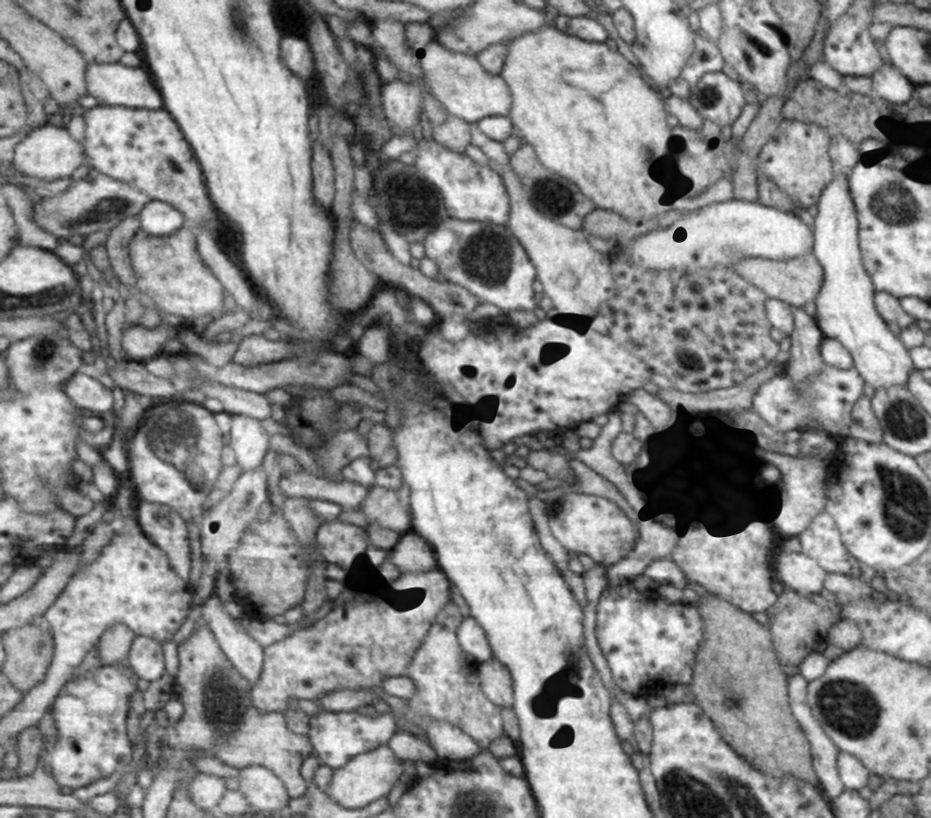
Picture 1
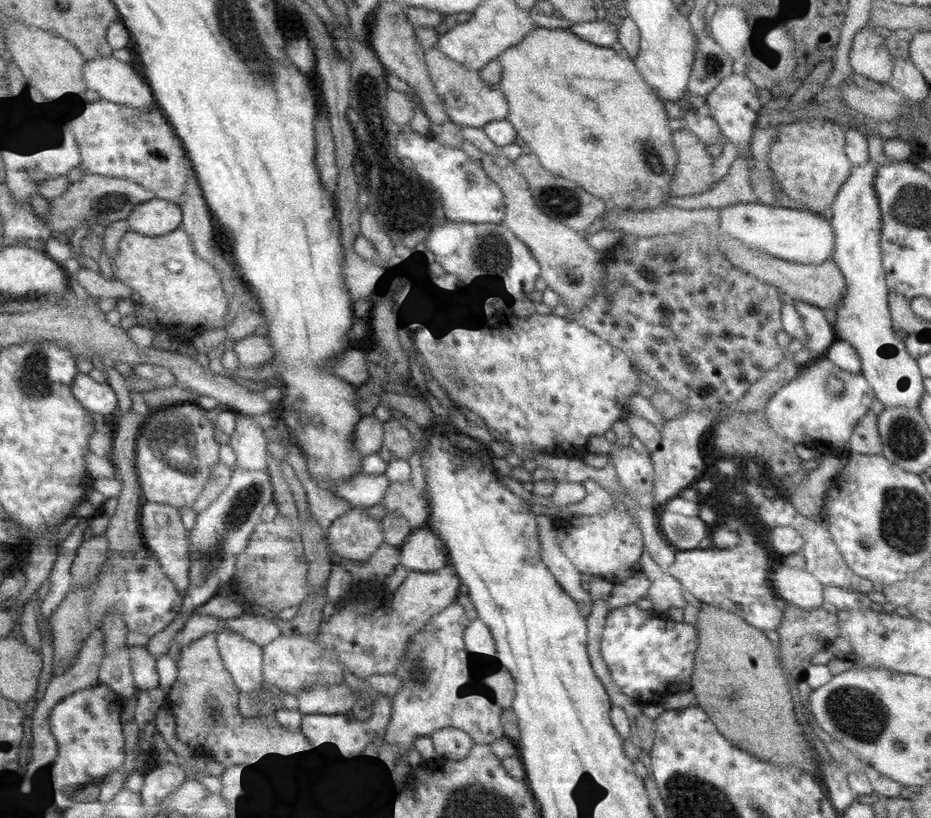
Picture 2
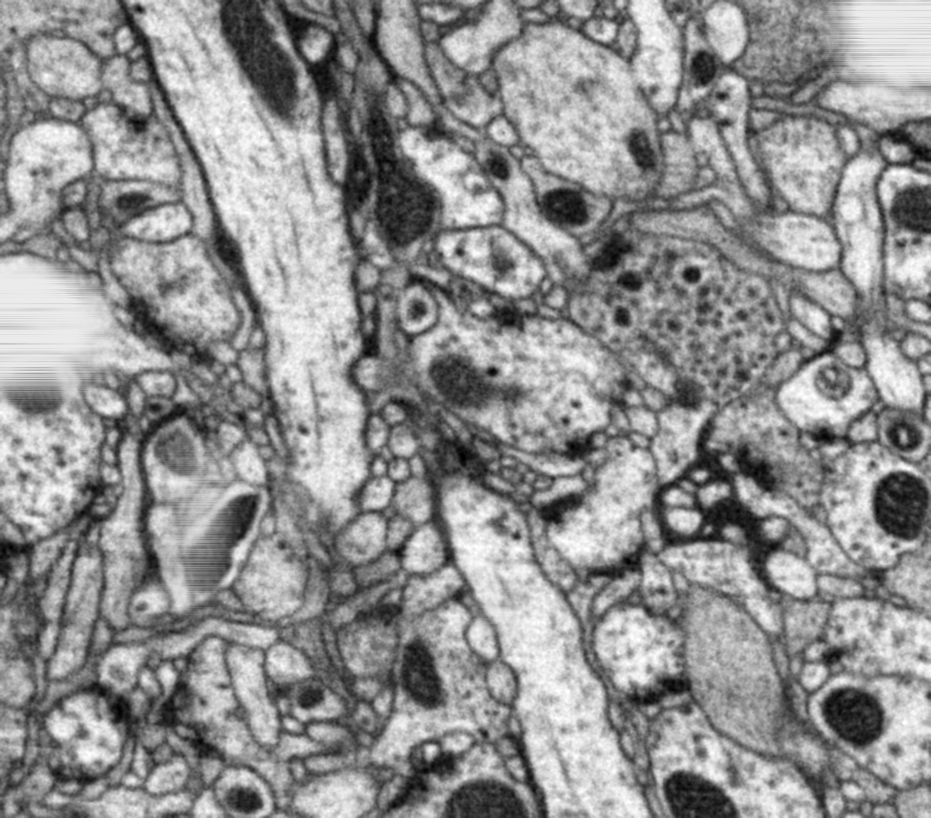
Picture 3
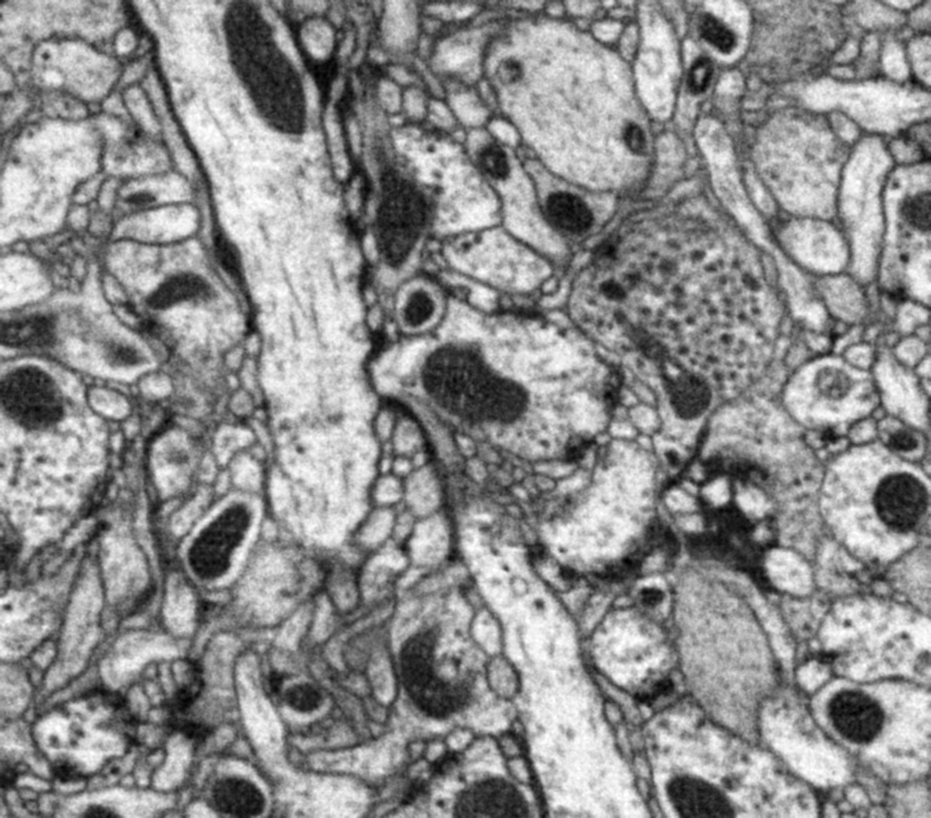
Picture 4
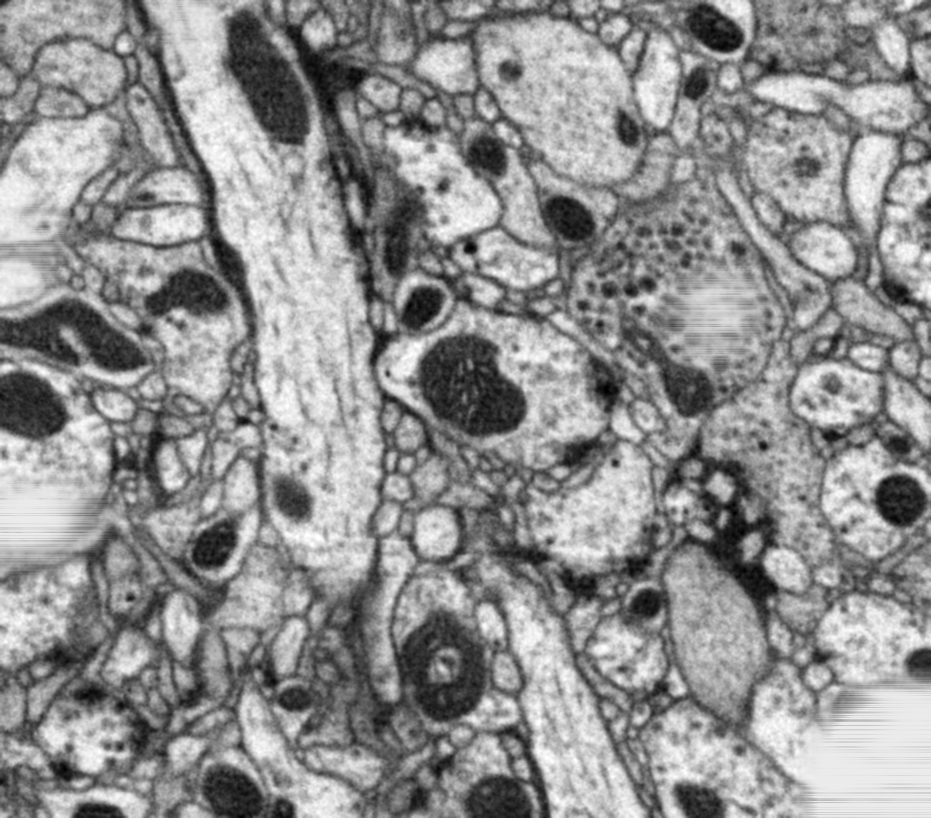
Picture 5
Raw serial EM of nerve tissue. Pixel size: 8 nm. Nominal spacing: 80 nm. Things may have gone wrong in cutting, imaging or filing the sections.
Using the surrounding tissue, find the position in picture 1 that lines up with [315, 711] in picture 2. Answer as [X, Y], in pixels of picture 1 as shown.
[322, 711]

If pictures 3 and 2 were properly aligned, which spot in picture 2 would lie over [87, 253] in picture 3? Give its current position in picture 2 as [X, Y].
[78, 249]

